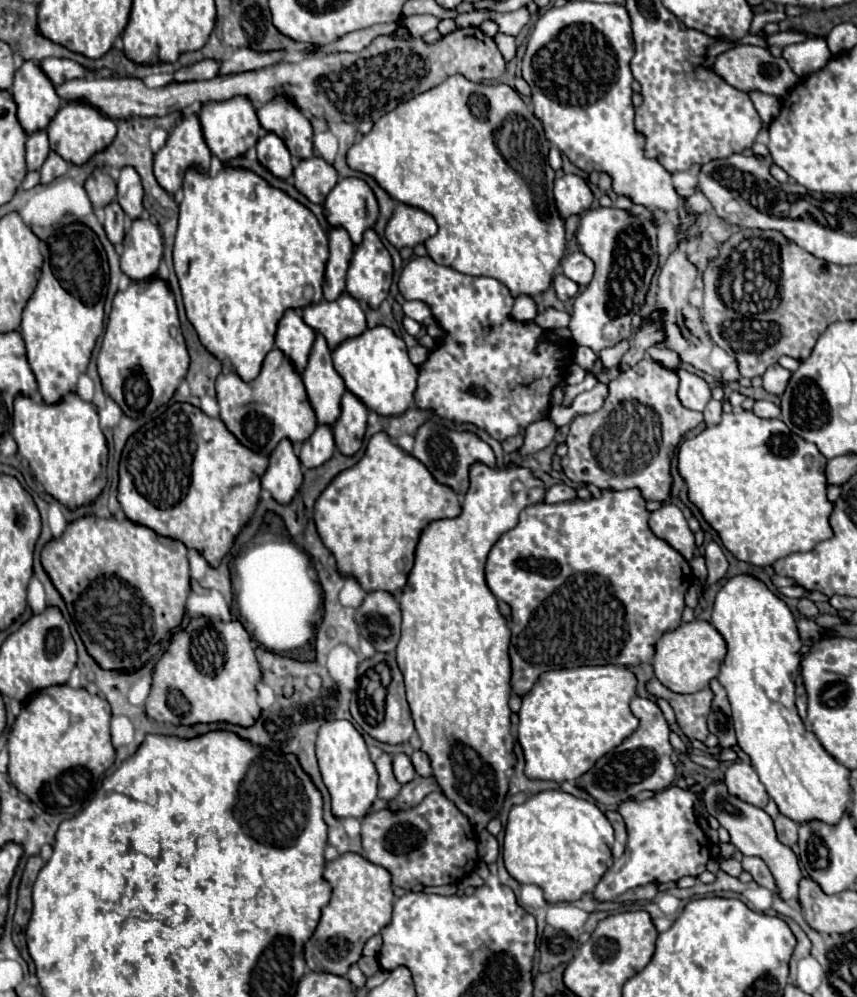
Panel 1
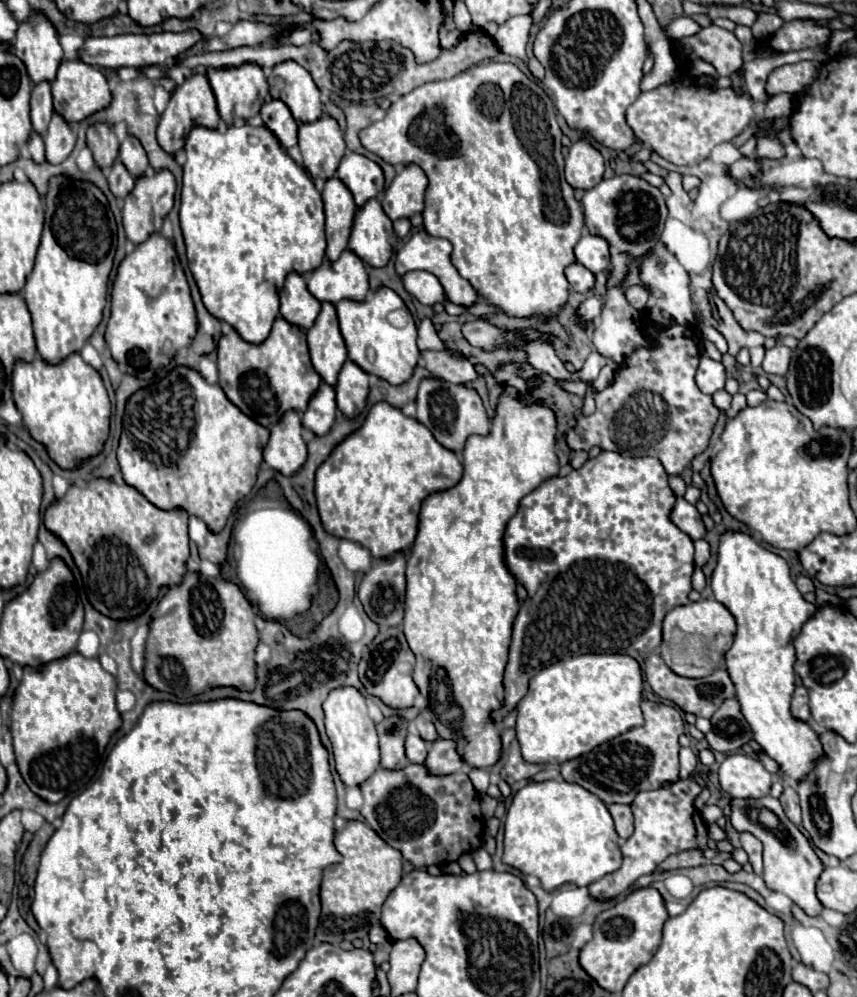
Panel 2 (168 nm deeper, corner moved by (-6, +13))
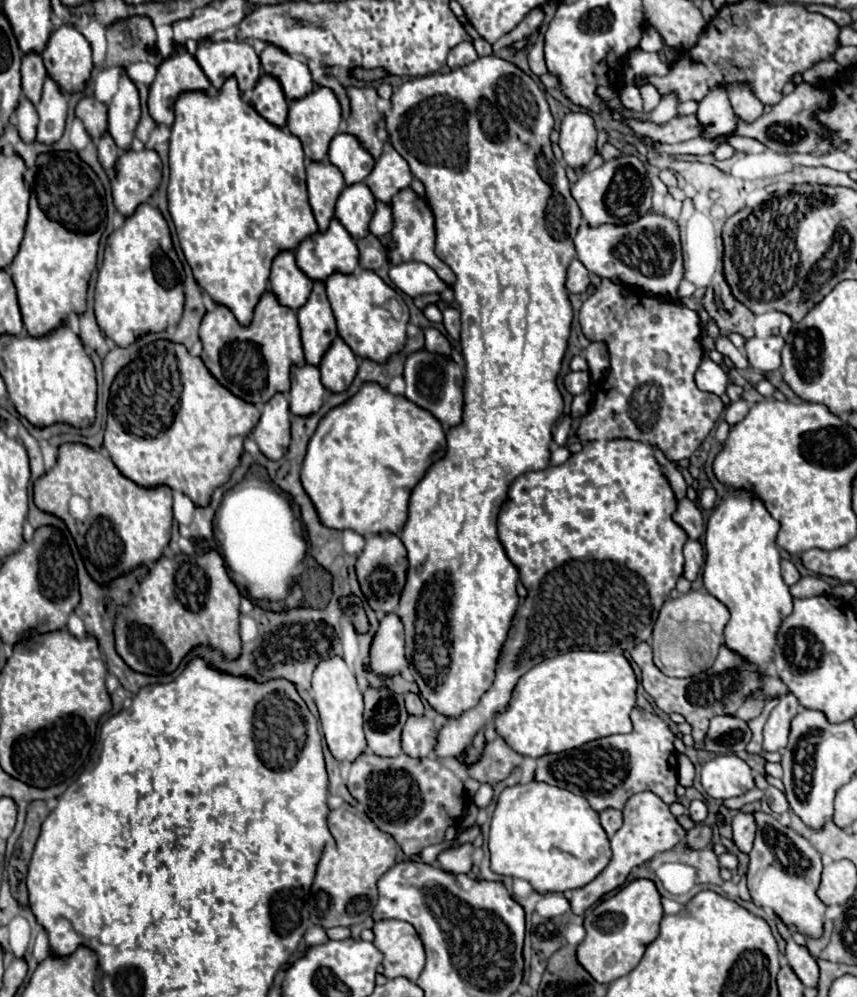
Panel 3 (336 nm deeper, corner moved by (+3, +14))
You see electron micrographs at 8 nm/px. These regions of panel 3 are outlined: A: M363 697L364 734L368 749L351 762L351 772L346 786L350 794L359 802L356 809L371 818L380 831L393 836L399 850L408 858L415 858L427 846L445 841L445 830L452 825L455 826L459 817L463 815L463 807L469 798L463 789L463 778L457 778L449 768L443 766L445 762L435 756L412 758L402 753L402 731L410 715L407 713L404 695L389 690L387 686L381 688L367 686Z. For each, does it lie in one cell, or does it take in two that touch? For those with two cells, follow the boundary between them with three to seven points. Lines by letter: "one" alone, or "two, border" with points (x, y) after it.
A: two, border (368, 749), (378, 755), (395, 756), (401, 753)

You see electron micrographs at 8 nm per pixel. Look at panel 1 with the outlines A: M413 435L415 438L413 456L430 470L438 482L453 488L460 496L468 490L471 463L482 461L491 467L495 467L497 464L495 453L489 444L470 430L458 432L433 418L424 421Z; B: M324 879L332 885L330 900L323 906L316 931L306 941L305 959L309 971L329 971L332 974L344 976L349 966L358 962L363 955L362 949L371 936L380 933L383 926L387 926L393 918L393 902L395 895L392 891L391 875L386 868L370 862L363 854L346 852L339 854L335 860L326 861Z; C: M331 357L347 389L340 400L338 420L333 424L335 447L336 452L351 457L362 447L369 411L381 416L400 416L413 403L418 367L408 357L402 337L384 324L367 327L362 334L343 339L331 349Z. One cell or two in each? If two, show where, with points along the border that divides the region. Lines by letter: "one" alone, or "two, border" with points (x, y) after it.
A: one
B: one
C: two, border (347, 389), (359, 399), (369, 410)

